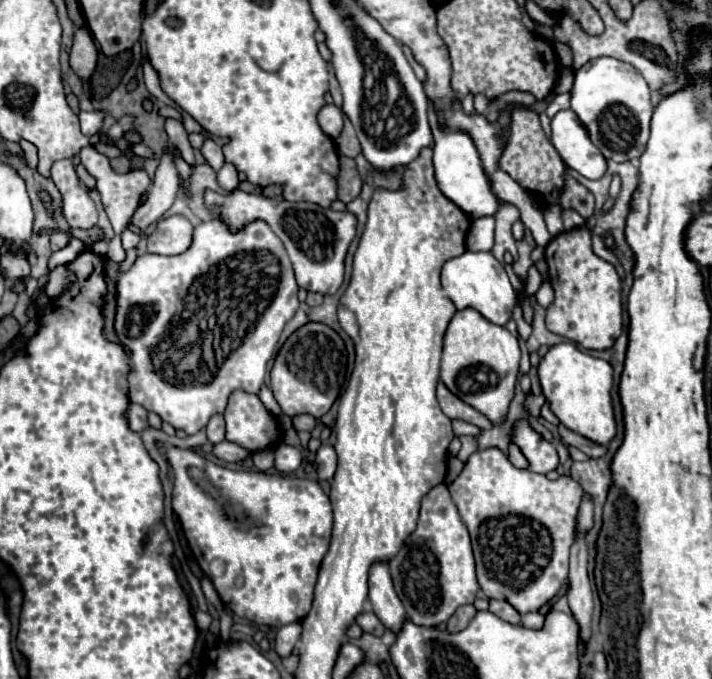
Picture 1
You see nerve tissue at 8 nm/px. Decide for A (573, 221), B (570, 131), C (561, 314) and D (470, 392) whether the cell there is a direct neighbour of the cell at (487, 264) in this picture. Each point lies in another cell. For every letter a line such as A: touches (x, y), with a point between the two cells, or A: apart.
A: apart
B: apart
C: apart
D: touches (482, 316)

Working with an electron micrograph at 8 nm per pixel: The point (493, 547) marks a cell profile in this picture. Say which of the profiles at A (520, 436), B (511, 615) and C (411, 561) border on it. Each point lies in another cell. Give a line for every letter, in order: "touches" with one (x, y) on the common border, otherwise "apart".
A: touches (535, 472)
B: touches (507, 602)
C: touches (468, 533)

